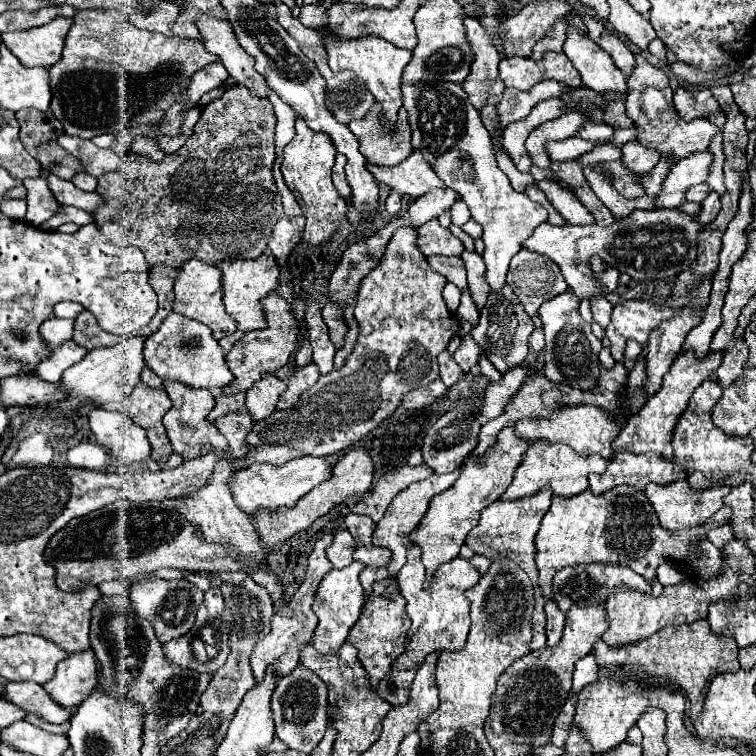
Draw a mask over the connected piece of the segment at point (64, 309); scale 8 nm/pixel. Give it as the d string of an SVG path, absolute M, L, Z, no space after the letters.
M61 301L61 303L55 305L55 317L75 319L81 311L83 311L83 305L81 303L75 303L75 301Z

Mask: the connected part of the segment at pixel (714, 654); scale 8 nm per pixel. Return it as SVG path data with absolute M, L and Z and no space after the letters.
M707 619L695 623L681 623L679 627L663 627L661 631L657 631L657 635L641 639L641 643L629 643L629 647L609 647L607 643L597 641L593 653L599 667L607 673L625 677L631 673L649 673L671 679L691 705L699 703L705 697L709 677L739 669L737 643L733 643L733 639L721 639L721 635L713 633Z

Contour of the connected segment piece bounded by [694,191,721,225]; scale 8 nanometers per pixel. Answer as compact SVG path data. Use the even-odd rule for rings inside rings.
M711 191L711 193L707 195L707 199L701 203L701 210L694 217L701 225L705 225L717 217L719 207L721 207L719 195L717 195L715 191Z

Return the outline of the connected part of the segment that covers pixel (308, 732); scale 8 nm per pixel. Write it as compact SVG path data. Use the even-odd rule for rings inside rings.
M301 661L299 665L283 677L271 699L271 711L273 711L273 721L275 721L275 735L289 747L301 753L311 753L317 743L323 739L325 725L327 725L327 687L325 683L313 675Z

